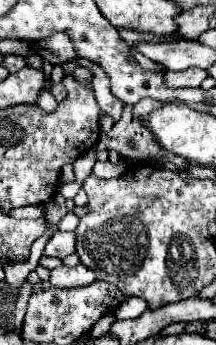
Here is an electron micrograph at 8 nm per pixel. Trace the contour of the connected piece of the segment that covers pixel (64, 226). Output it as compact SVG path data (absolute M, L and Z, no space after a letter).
M67 212L67 214L61 218L61 222L59 222L59 230L61 230L61 232L75 232L77 224L79 224L79 218L77 218L73 212Z

